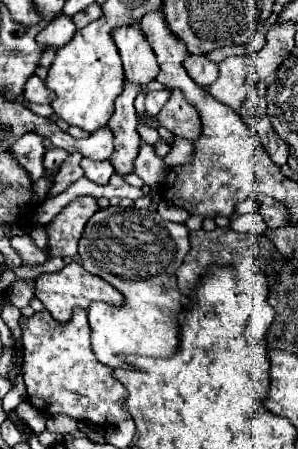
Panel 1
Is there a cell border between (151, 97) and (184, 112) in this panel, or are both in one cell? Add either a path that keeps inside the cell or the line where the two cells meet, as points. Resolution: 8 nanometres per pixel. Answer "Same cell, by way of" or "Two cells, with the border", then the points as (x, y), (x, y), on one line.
Two cells, with the border (155, 118), (158, 115), (158, 112), (162, 110), (162, 108), (166, 105), (166, 102), (168, 102), (168, 100), (170, 99), (171, 91)

